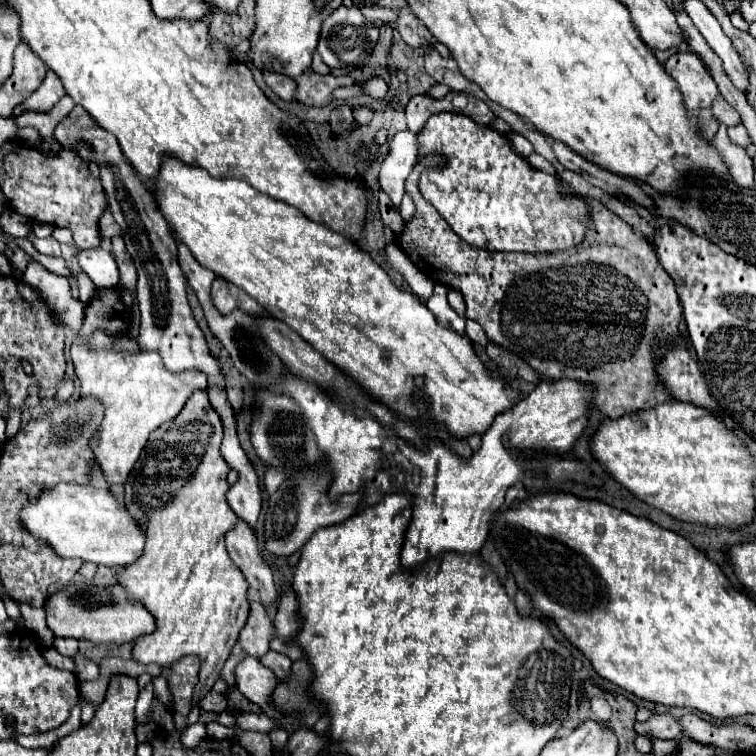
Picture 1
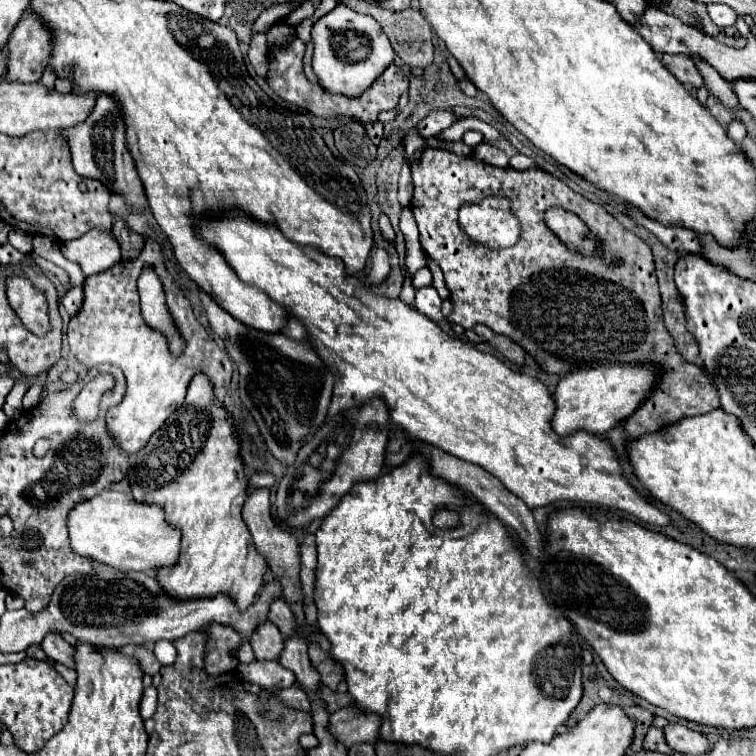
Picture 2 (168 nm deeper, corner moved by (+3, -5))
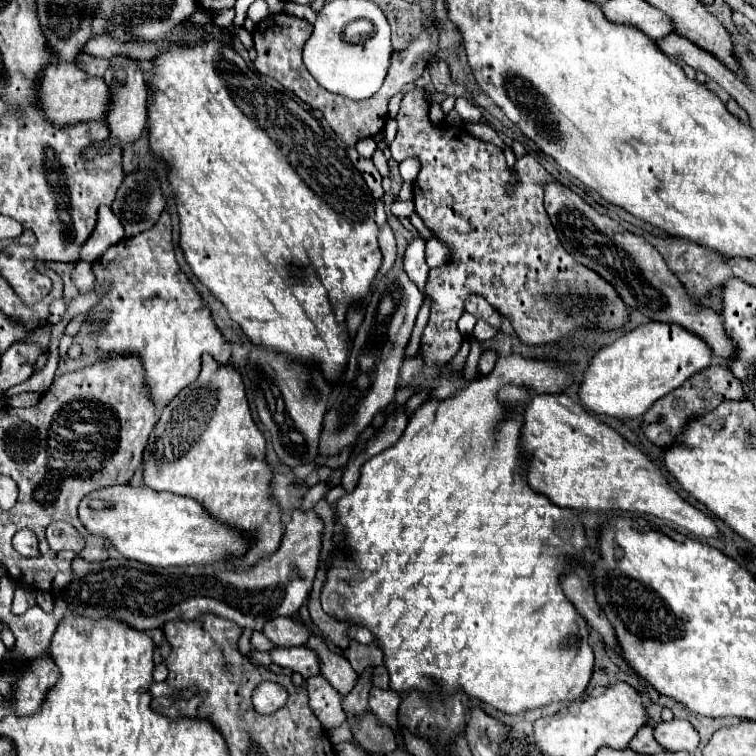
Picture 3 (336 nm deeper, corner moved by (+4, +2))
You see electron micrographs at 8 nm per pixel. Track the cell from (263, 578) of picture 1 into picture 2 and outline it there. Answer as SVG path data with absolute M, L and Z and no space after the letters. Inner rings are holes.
M273 600L271 602L269 620L279 628L279 632L283 636L291 636L295 632L295 620L293 620L293 614L291 614L289 606L285 604L285 600Z

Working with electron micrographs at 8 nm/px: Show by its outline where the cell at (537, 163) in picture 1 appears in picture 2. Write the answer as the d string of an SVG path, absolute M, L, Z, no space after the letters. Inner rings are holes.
M515 154L511 160L509 160L509 166L515 168L515 170L527 170L527 168L539 168L529 156L525 154Z

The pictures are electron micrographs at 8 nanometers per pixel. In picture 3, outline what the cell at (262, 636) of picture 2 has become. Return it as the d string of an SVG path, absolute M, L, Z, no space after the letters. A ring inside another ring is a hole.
M276 617L264 625L264 633L270 641L276 643L276 647L292 647L304 645L312 635L312 629L308 625L296 623L292 617Z

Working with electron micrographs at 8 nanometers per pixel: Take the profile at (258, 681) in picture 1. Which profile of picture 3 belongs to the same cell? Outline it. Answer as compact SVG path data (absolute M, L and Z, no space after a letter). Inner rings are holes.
M308 645L298 647L276 647L270 651L272 661L281 668L292 669L304 677L304 681L310 675L318 675L318 655Z

